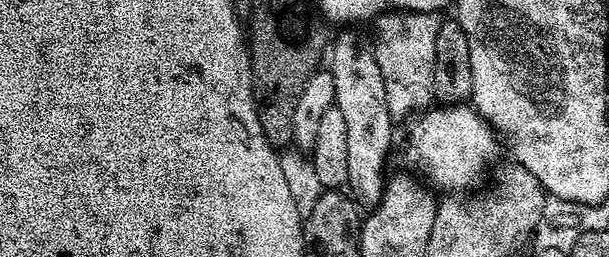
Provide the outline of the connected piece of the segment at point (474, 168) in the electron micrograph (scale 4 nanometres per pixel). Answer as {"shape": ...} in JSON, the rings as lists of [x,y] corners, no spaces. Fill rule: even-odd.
{"shape":[[[442,104],[437,109],[433,108],[426,108],[412,122],[409,146],[405,149],[406,159],[418,165],[429,176],[430,183],[441,189],[461,189],[464,185],[477,184],[485,168],[497,157],[498,138],[494,130],[489,128],[472,104]]]}

